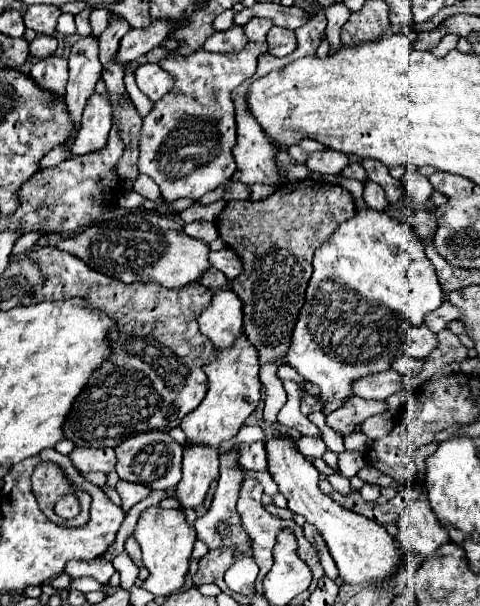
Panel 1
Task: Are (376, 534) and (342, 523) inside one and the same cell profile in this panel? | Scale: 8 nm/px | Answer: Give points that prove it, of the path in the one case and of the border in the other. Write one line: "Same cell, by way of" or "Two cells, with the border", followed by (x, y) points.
Same cell, by way of (354, 535)

